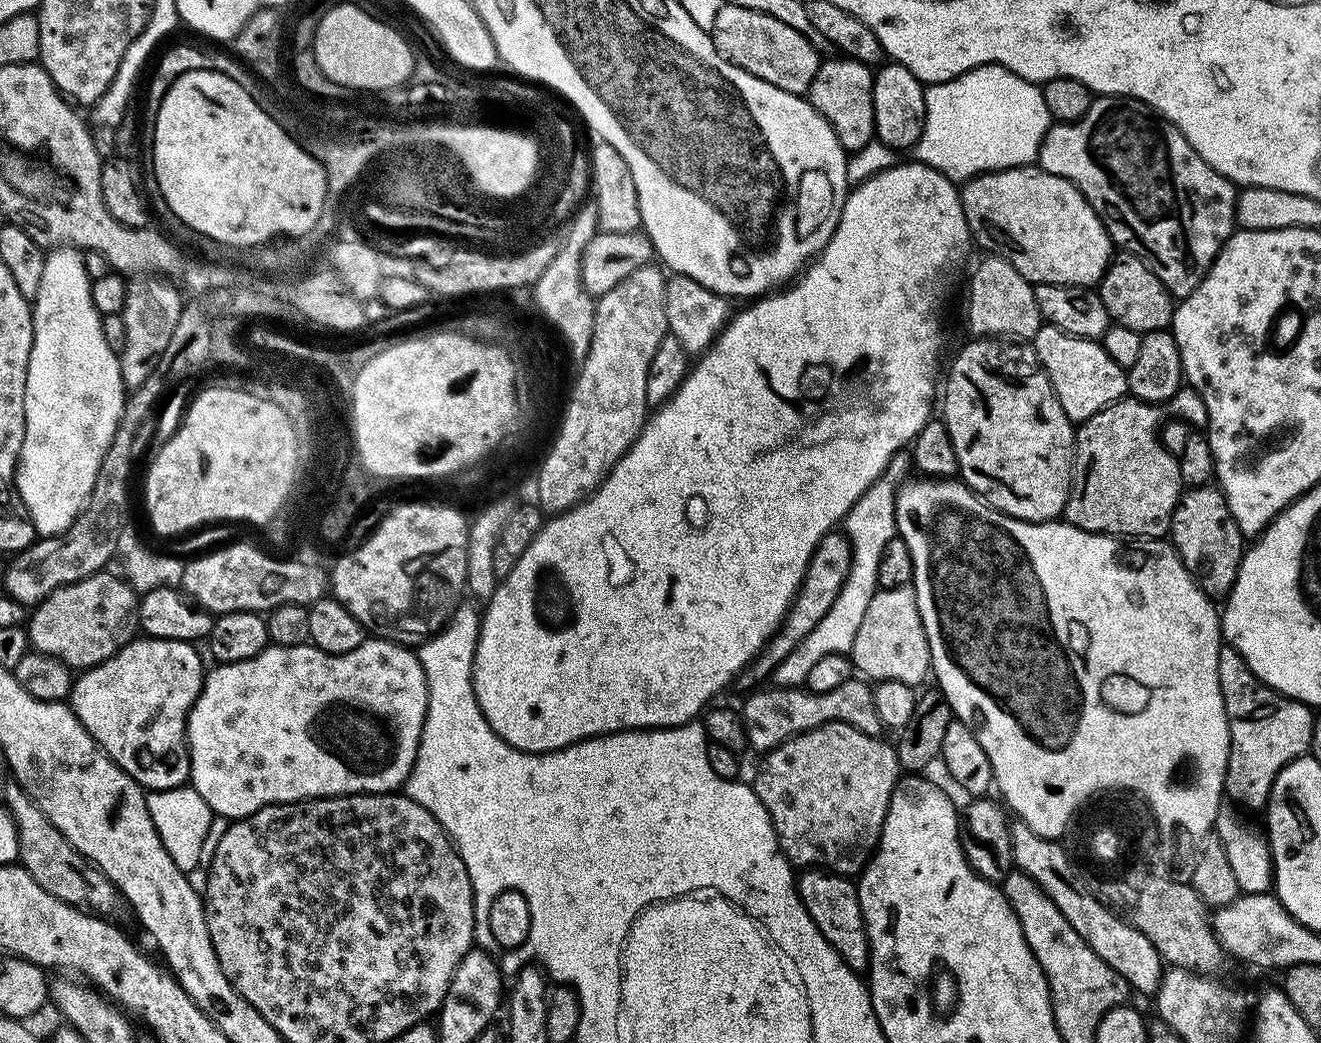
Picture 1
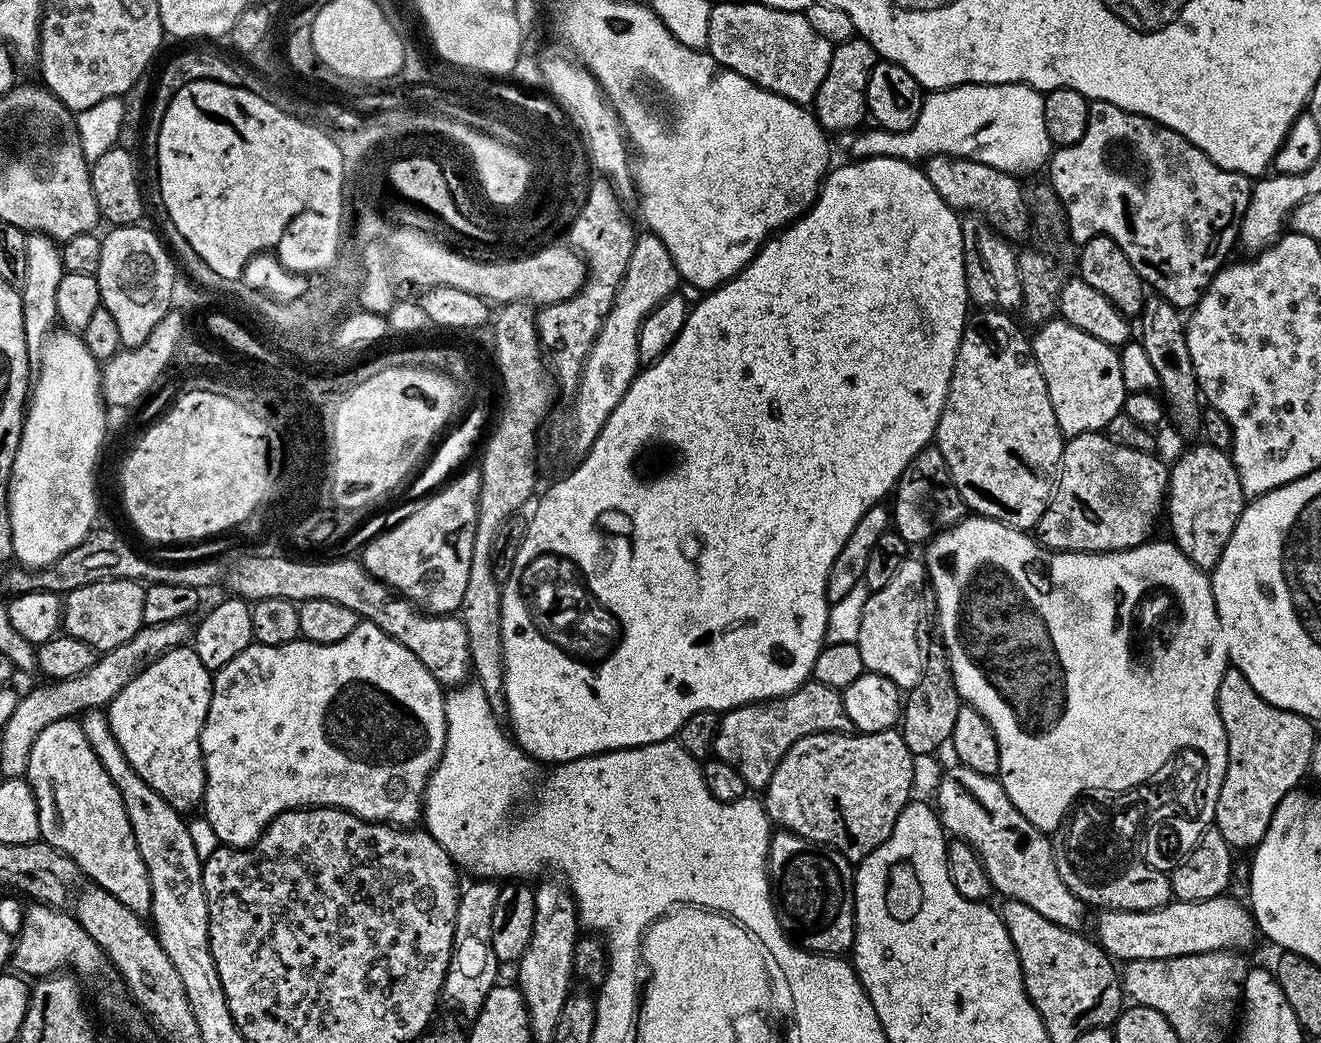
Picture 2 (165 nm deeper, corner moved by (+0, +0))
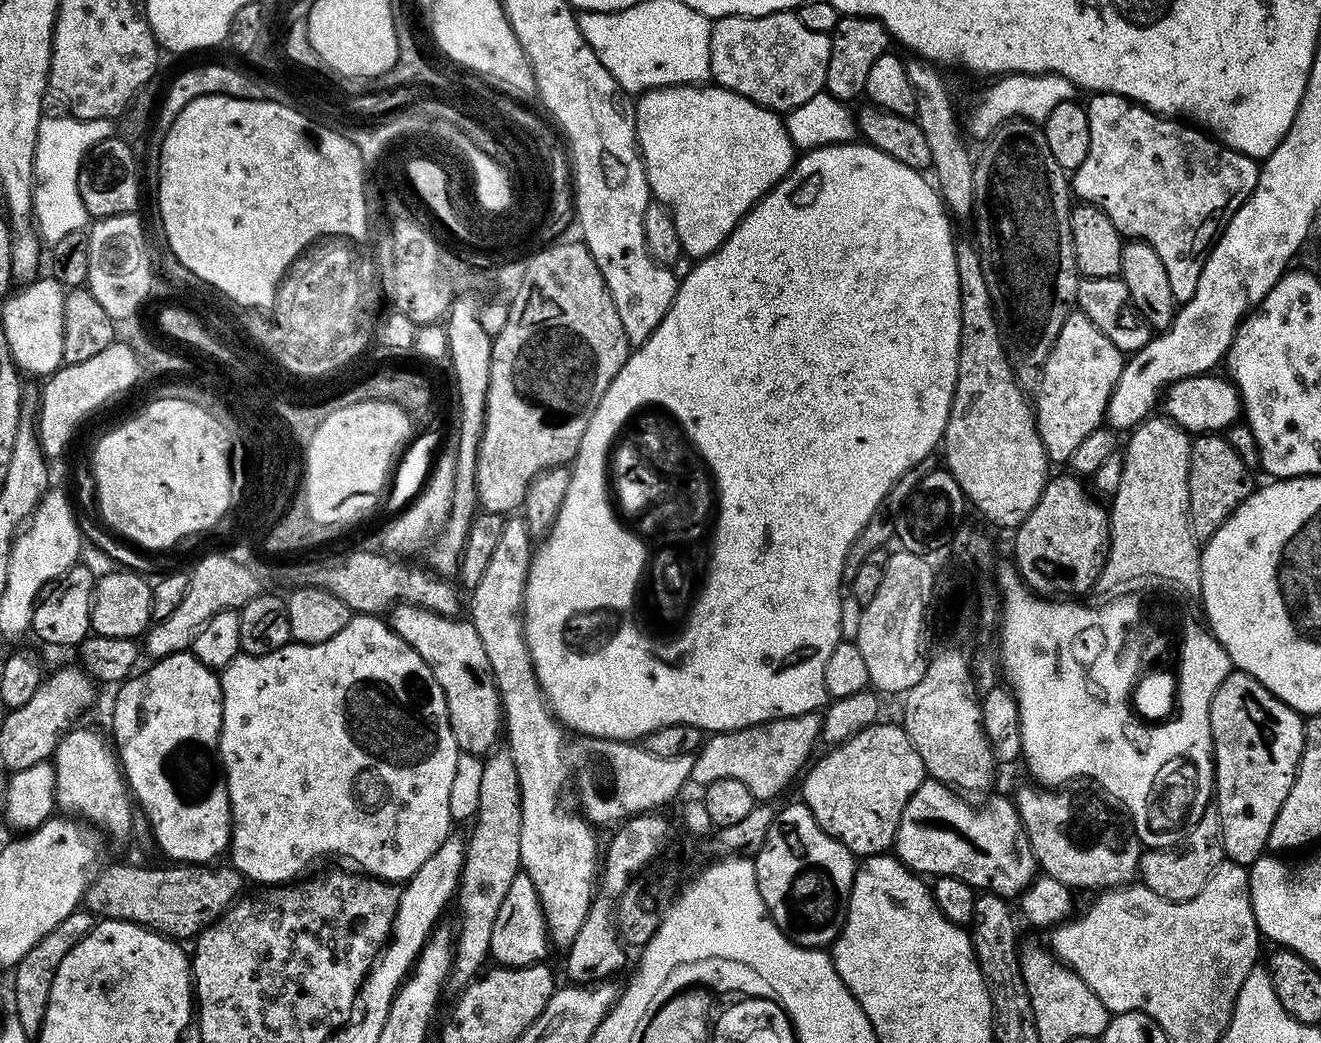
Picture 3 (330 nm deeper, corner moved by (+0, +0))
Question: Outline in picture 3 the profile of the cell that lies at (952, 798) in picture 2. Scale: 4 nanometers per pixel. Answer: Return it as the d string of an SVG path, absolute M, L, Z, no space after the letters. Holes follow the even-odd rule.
M924 779L902 810L894 845L896 859L917 874L953 876L985 893L1019 897L1038 875L1034 850L1015 803L1009 797L991 796L975 808L957 789L940 780Z

